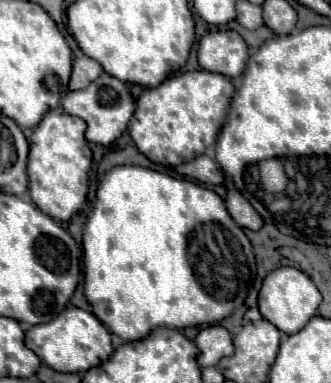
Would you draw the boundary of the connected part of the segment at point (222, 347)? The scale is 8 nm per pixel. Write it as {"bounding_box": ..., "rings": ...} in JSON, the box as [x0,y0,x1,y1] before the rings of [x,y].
{"bounding_box":[195,326,233,366],"rings":[[[207,326],[203,328],[197,338],[195,346],[199,348],[197,362],[199,366],[217,366],[217,362],[225,356],[233,354],[231,334],[223,326]]]}

